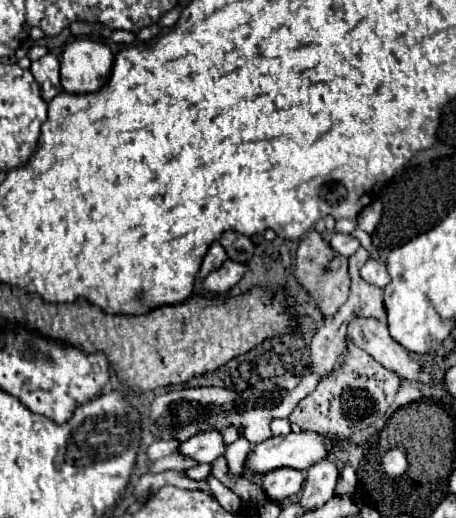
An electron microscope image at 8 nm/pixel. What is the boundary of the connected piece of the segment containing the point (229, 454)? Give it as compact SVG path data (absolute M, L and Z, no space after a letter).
M239 437L239 439L225 451L229 475L233 475L233 477L243 475L243 463L245 463L245 457L247 457L249 449L251 449L251 443L249 443L245 437Z

